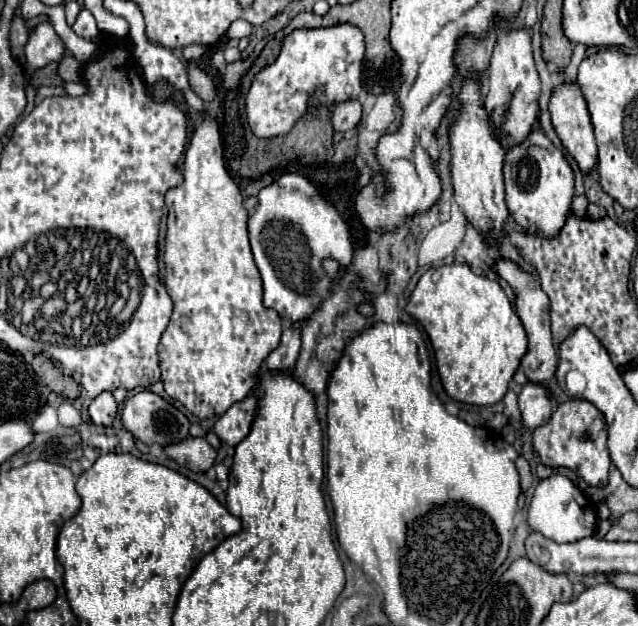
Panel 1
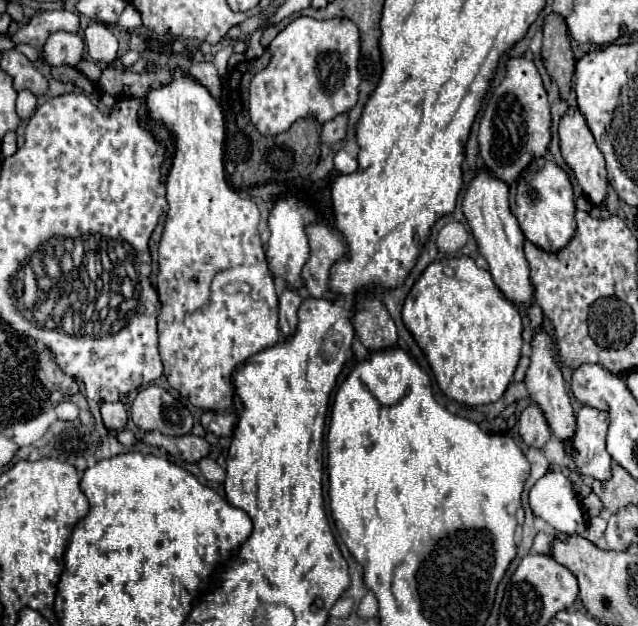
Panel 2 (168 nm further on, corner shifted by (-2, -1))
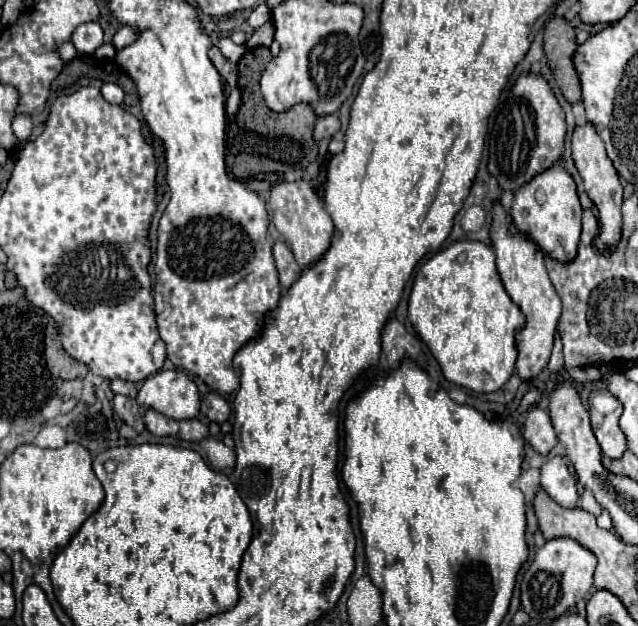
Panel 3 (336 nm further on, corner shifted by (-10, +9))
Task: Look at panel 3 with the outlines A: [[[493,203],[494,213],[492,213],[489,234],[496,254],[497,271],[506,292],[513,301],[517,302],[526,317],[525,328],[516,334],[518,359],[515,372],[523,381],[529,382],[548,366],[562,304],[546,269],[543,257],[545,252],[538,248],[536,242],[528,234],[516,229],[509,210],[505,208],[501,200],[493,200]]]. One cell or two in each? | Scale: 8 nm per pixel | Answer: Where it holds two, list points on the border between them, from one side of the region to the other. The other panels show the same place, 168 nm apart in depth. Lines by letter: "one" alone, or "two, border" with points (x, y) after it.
A: one

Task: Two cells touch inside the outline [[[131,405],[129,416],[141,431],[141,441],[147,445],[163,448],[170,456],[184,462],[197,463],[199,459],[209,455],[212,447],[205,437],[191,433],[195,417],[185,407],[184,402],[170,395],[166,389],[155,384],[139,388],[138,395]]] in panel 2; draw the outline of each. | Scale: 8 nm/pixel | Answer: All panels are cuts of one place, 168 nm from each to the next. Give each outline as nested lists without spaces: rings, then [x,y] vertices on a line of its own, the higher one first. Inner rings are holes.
[[[158,385],[139,388],[131,405],[129,416],[141,433],[160,431],[173,437],[191,433],[195,417],[184,402]]]
[[[147,431],[141,433],[141,441],[153,447],[163,448],[175,459],[184,462],[197,463],[209,455],[212,447],[205,437],[198,437],[192,433],[178,437],[164,435],[160,431]]]

